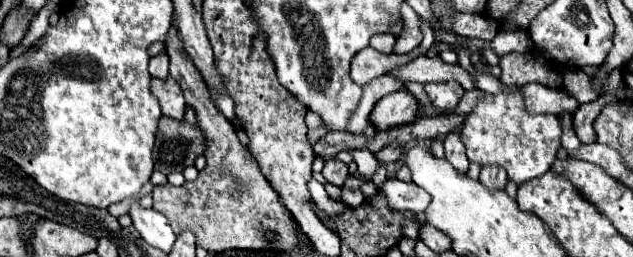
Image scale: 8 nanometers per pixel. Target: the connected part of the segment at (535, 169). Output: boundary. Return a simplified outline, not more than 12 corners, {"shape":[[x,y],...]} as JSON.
{"shape":[[523,91],[485,93],[461,141],[471,163],[523,185],[561,147],[557,115],[529,115]]}

